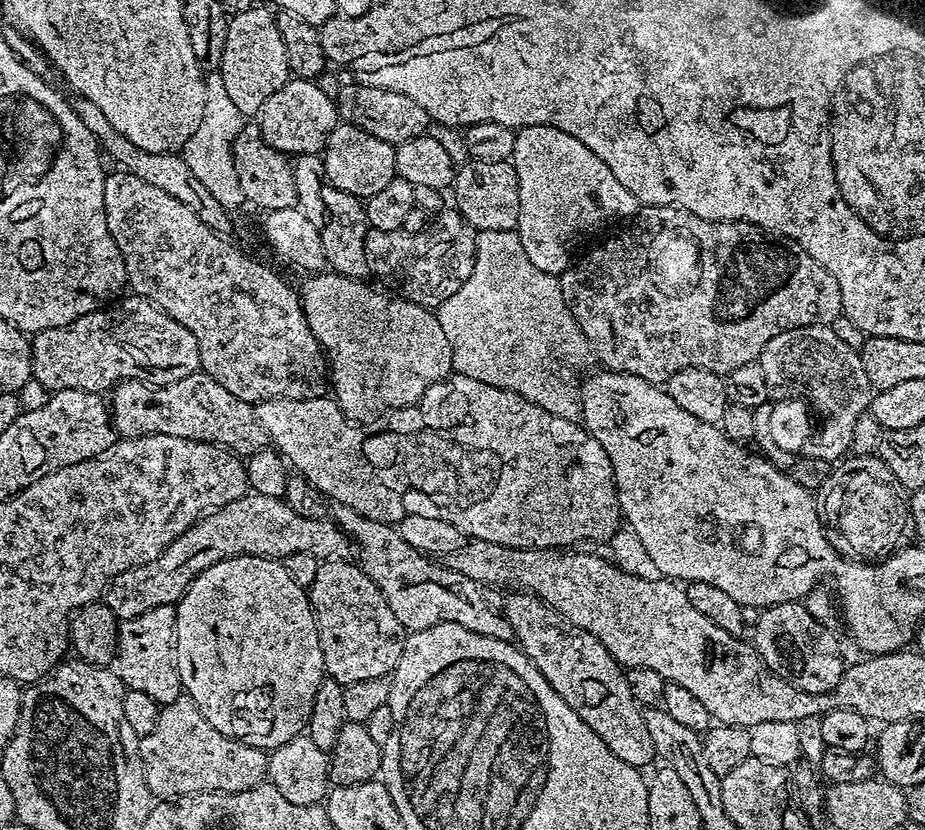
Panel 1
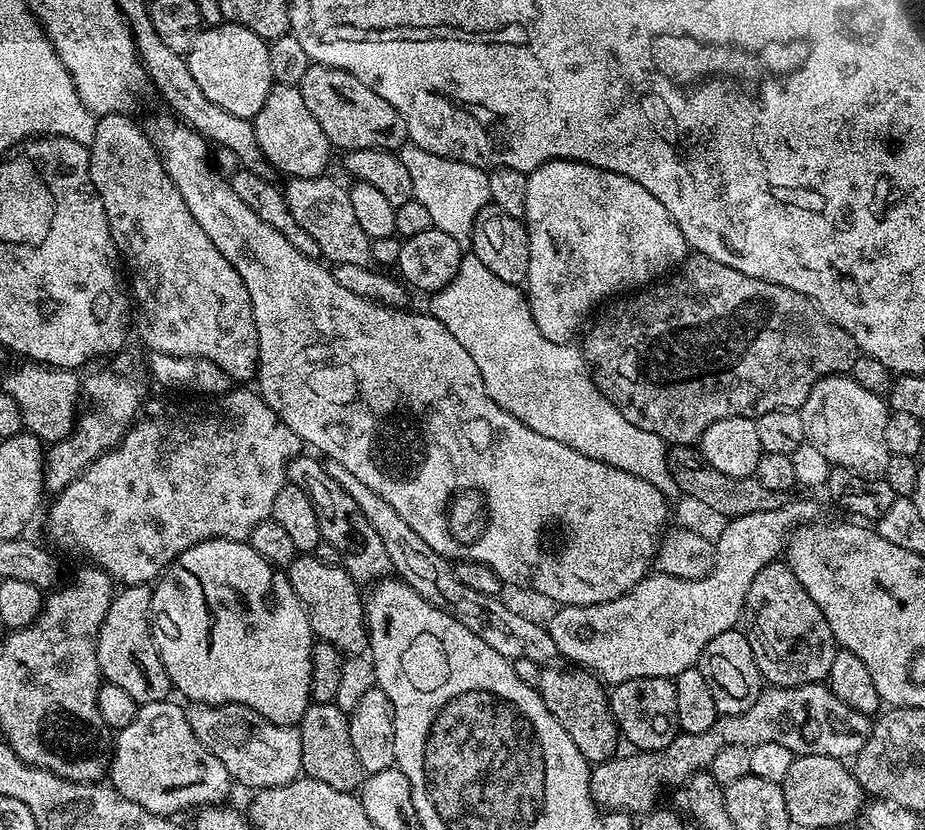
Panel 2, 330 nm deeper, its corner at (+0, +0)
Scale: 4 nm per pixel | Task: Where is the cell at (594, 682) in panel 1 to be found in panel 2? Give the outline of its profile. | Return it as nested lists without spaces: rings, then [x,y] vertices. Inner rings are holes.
[[[548,666],[543,669],[538,683],[538,691],[542,702],[546,702],[546,710],[558,718],[562,730],[570,734],[574,746],[582,750],[589,765],[601,764],[604,760],[611,760],[617,755],[616,743],[621,743],[622,737],[616,720],[612,717],[612,706],[609,693],[600,677],[579,666],[564,666],[556,668]]]

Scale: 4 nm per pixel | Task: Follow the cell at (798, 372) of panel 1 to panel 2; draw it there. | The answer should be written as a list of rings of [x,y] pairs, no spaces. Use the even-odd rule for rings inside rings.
[[[850,374],[824,376],[810,390],[806,402],[799,408],[804,423],[804,435],[840,470],[855,472],[869,478],[884,474],[888,466],[886,422],[890,409],[885,397],[870,394]]]

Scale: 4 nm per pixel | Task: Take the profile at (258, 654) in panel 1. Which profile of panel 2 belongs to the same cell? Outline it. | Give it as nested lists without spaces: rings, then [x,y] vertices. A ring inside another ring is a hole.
[[[207,540],[182,553],[165,570],[163,576],[155,581],[152,588],[150,623],[156,649],[162,658],[162,666],[170,678],[173,689],[177,693],[180,691],[185,696],[185,701],[198,704],[241,704],[275,724],[299,725],[302,714],[310,703],[310,666],[314,643],[312,627],[298,594],[294,594],[290,586],[287,575],[273,568],[272,564],[266,562],[266,558],[262,558],[262,554],[258,554],[248,543],[242,540]]]

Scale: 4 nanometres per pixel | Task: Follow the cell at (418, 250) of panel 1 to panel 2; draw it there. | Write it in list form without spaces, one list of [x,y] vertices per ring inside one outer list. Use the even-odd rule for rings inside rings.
[[[331,175],[315,176],[314,178],[292,178],[287,181],[288,185],[283,185],[282,191],[284,201],[294,214],[294,219],[306,234],[314,237],[314,242],[318,242],[318,250],[325,261],[332,260],[333,265],[353,264],[354,266],[369,266],[373,263],[371,258],[371,240],[358,226],[358,218],[354,218],[354,210],[350,207],[350,198],[348,197],[348,188],[345,185],[335,184],[331,180]]]

